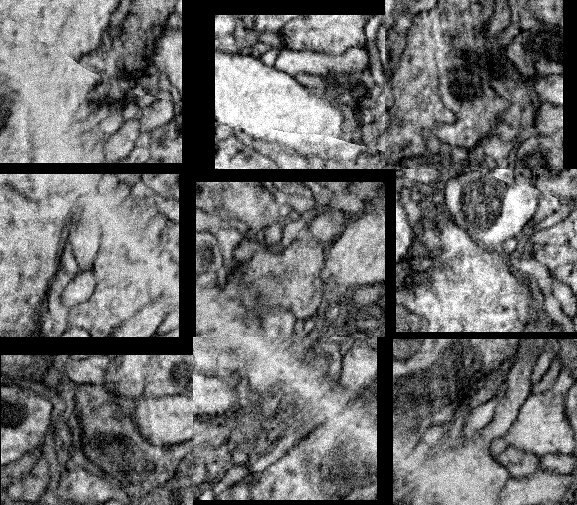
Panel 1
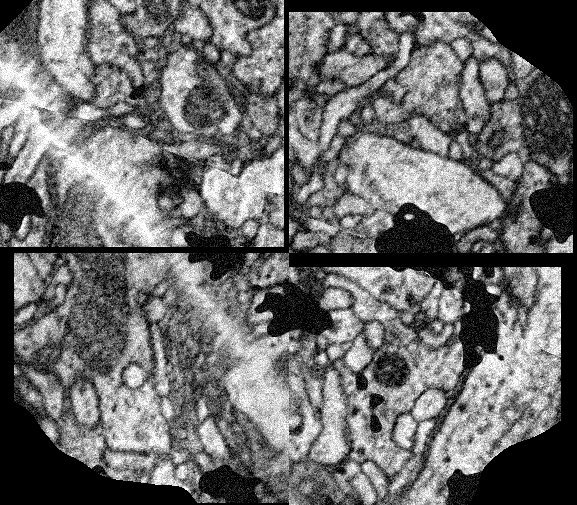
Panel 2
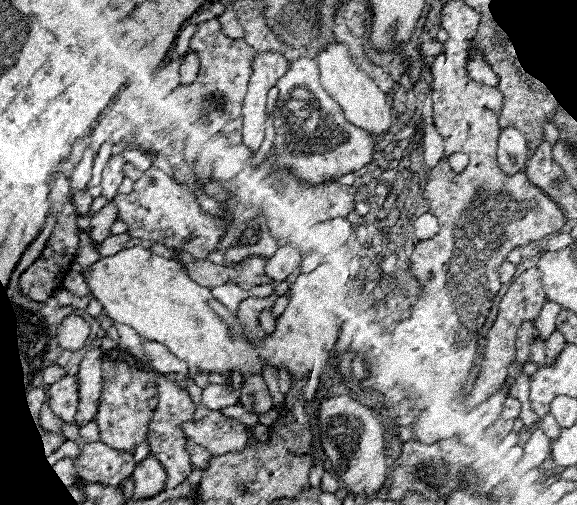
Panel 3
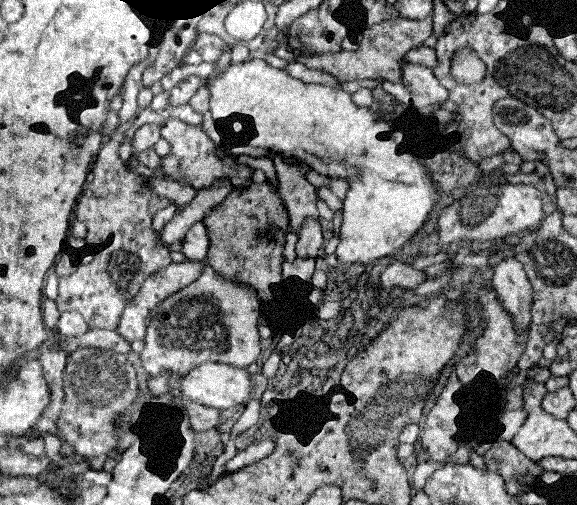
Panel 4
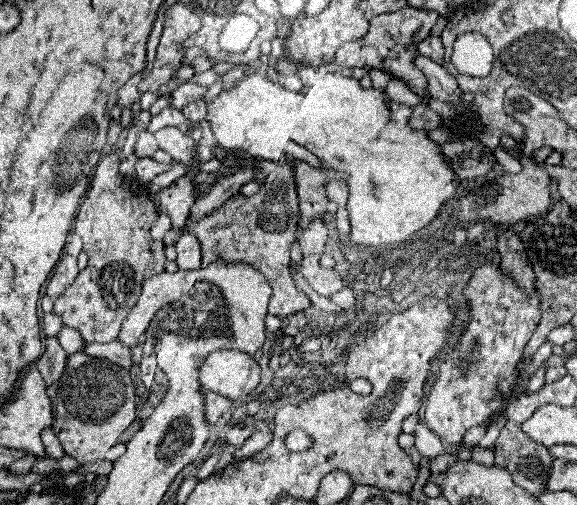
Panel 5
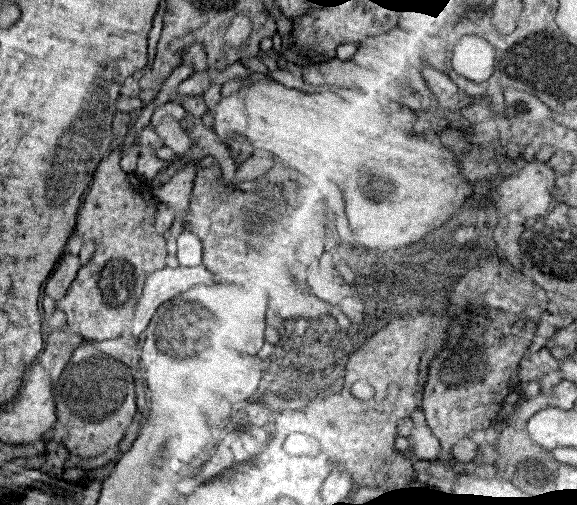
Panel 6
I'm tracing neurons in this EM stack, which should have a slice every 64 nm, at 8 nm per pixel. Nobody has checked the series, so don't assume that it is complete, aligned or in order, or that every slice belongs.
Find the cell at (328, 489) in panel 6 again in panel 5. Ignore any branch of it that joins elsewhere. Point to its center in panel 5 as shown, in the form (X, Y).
(337, 486)

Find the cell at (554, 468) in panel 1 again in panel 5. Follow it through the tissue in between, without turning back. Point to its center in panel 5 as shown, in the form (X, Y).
(568, 453)

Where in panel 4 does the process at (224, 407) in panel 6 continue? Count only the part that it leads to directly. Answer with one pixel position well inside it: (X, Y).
(202, 418)

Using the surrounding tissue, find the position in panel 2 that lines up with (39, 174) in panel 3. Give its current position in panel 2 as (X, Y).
(546, 293)

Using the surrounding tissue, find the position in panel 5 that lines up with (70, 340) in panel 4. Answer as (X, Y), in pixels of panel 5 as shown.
(64, 352)

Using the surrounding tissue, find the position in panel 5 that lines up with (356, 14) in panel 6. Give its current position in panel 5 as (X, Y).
(355, 18)

